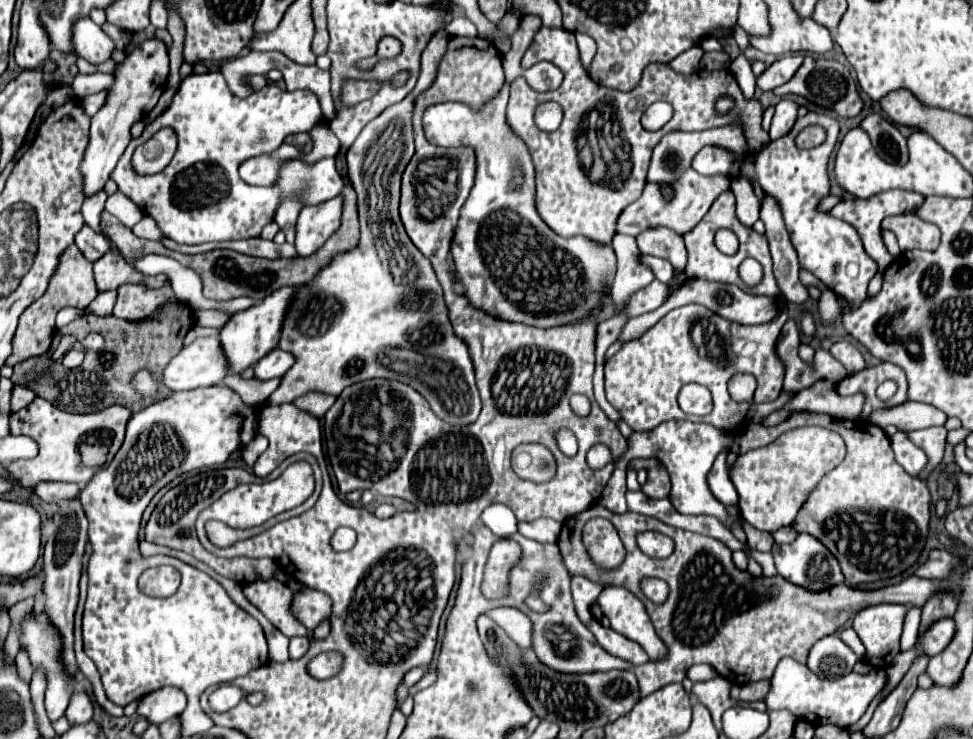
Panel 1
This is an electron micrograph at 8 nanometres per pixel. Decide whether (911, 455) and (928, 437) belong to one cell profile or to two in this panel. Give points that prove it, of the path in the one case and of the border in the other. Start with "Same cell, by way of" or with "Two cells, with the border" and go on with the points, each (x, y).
Two cells, with the border (909, 434), (910, 441), (921, 448), (928, 458), (928, 466), (923, 470), (920, 479)

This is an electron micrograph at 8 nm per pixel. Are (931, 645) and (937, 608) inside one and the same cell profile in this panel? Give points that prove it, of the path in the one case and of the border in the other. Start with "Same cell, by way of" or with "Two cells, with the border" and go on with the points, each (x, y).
Two cells, with the border (919, 640), (930, 627), (933, 627), (935, 622), (941, 621), (943, 618), (954, 618)

